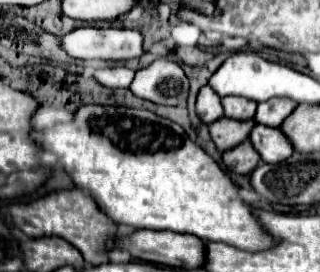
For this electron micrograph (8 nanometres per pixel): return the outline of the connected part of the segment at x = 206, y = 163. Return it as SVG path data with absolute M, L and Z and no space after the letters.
M80 105L70 123L56 123L54 127L34 131L32 137L42 151L50 151L58 157L58 165L70 175L74 185L88 193L98 209L116 225L190 233L202 241L220 241L246 251L262 249L262 245L266 245L266 237L262 237L254 213L248 203L238 197L228 175L210 155L188 139L180 125L170 119L158 117L146 109L130 109L122 105Z

